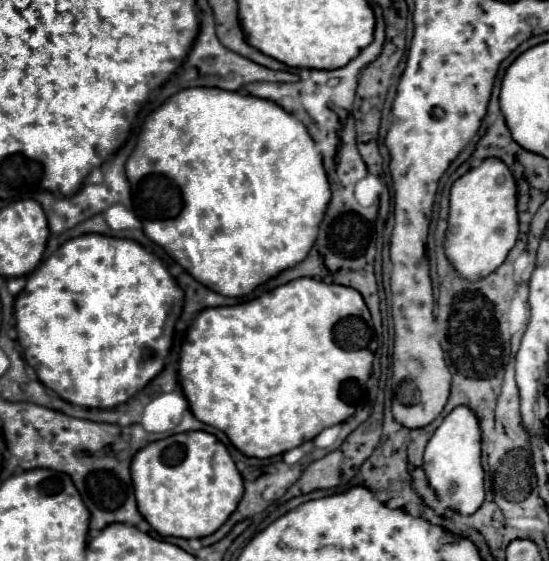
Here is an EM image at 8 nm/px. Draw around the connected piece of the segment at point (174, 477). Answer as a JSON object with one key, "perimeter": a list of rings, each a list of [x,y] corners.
{"perimeter":[[[183,432],[141,448],[131,462],[131,478],[141,516],[161,536],[205,538],[237,508],[243,478],[227,448],[213,434]]]}

